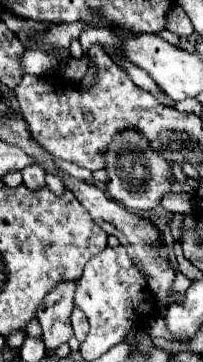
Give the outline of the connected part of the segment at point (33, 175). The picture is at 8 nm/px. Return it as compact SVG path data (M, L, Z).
M24 167L22 177L24 185L30 189L40 189L40 185L44 185L44 167Z

